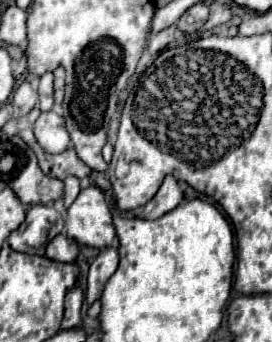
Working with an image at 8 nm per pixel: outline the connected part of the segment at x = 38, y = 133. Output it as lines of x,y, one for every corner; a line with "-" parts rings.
41,112
33,126
37,142
45,152
63,152
69,144
69,134
65,132
65,120
55,112

